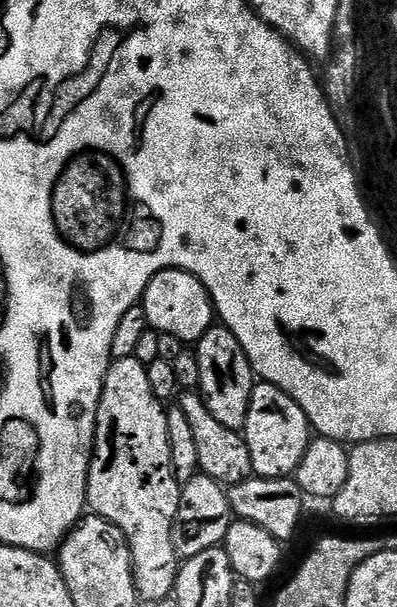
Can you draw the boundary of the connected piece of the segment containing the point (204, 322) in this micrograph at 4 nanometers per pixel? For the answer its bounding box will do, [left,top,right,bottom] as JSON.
[142,268,214,346]

